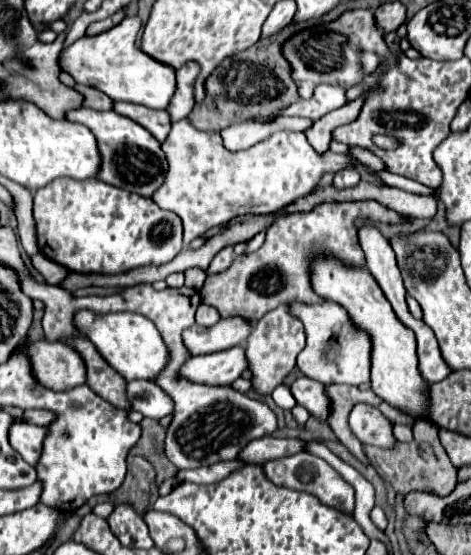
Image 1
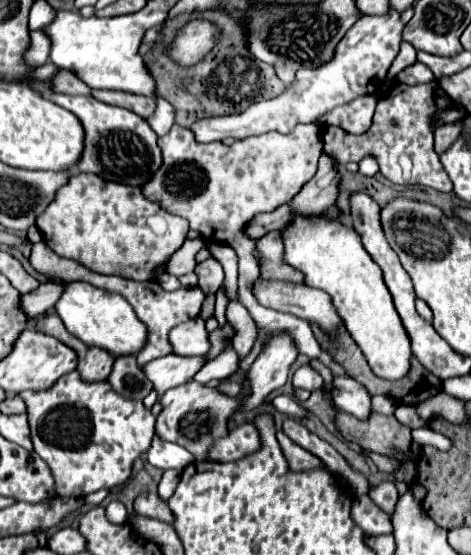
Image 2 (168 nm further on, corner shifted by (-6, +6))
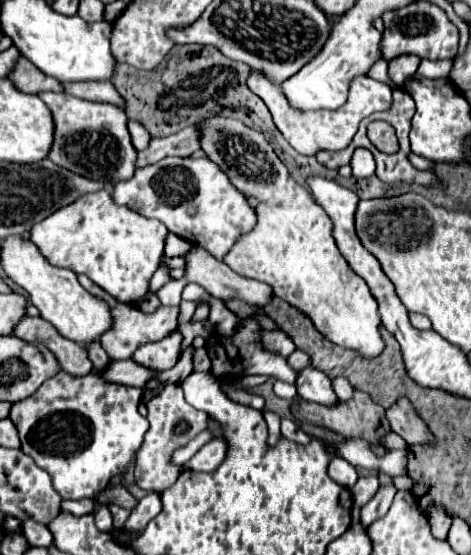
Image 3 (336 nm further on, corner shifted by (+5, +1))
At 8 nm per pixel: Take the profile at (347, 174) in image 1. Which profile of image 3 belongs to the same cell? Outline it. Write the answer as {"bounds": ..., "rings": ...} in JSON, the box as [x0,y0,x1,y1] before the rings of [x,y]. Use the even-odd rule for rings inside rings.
{"bounds":[349,148,375,178],"rings":[[[357,148],[349,164],[353,168],[355,178],[371,178],[375,174],[375,160],[373,160],[373,154],[369,150]]]}

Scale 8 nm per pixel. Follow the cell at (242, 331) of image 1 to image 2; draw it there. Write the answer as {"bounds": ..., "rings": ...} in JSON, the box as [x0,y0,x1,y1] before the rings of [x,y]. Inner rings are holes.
{"bounds":[168,317,210,357],"rings":[[[200,317],[176,325],[168,335],[168,339],[174,355],[194,357],[194,355],[206,355],[206,351],[210,349],[208,331],[204,327],[204,319]]]}

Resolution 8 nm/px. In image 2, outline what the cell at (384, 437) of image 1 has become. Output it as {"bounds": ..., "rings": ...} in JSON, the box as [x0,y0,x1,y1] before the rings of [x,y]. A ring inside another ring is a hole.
{"bounds":[330,375,370,419],"rings":[[[332,375],[330,401],[334,407],[340,407],[342,411],[360,419],[368,417],[370,413],[370,393],[352,377]]]}

